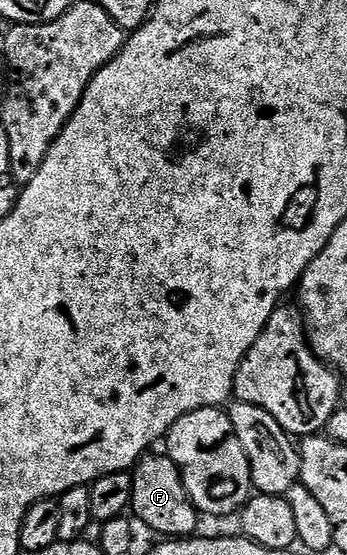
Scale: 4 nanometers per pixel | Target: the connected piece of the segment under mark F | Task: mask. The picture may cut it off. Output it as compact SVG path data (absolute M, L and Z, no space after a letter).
M145 454L132 472L134 498L130 509L131 515L141 525L144 523L150 531L157 532L160 538L191 537L195 533L192 531L196 528L198 513L188 498L188 491L182 482L182 474L167 454L152 455Z

